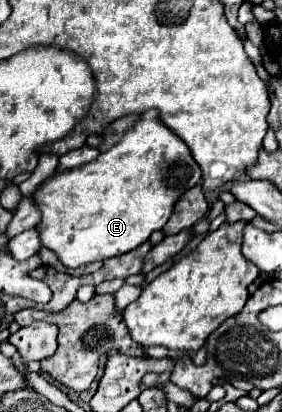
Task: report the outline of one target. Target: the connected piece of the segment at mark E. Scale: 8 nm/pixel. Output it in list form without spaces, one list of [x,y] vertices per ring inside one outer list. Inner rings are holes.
[[[156,110],[144,112],[138,124],[108,152],[92,160],[86,166],[66,170],[48,178],[36,188],[34,200],[42,210],[42,220],[38,224],[42,244],[58,254],[62,264],[68,268],[78,268],[88,262],[106,260],[112,256],[126,254],[138,244],[146,242],[152,232],[162,230],[174,212],[178,196],[202,182],[202,170],[190,154],[186,142],[170,132],[170,128],[160,120]]]

